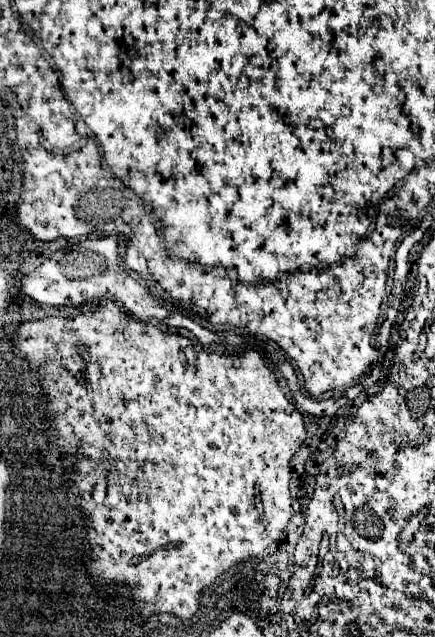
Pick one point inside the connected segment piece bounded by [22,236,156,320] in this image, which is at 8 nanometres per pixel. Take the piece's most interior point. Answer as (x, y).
(87, 271)

